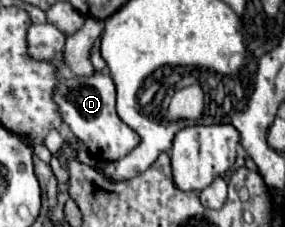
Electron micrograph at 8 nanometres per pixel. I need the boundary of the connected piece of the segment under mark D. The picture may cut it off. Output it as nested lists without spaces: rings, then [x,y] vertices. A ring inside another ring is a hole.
[[[94,72],[92,76],[64,76],[54,88],[54,102],[58,104],[62,122],[68,124],[72,134],[88,148],[94,160],[118,160],[132,152],[140,142],[140,136],[116,114],[116,84],[112,82],[110,74]]]

